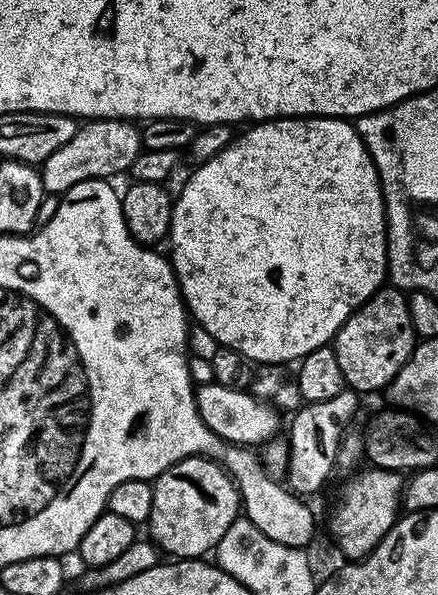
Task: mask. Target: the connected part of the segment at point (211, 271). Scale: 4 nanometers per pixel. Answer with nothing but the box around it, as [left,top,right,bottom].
[169,117,387,363]

